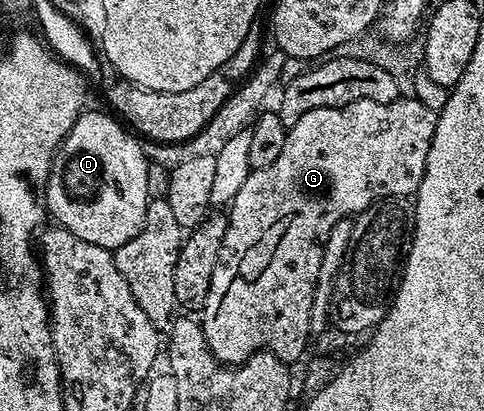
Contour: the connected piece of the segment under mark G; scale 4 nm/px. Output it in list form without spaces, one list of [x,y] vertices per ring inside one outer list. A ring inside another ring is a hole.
[[[400,97],[391,103],[358,99],[357,102],[344,107],[313,109],[302,115],[297,121],[297,125],[287,128],[285,145],[281,149],[281,154],[277,156],[277,161],[273,161],[273,165],[269,165],[269,169],[252,171],[251,176],[245,181],[245,185],[241,185],[241,193],[237,193],[235,200],[229,204],[227,232],[223,238],[221,253],[217,257],[217,269],[213,269],[213,285],[209,285],[209,297],[201,312],[205,341],[220,363],[238,365],[247,362],[249,357],[253,357],[259,351],[272,351],[281,362],[294,365],[306,353],[307,342],[313,339],[310,329],[310,314],[313,308],[318,269],[321,266],[323,243],[329,237],[330,230],[337,222],[360,215],[363,210],[380,199],[414,196],[415,190],[421,185],[421,177],[425,173],[425,161],[429,157],[431,138],[437,129],[438,120],[437,112],[428,109],[426,105],[421,105],[421,101],[417,101],[413,97],[407,97],[407,99]]]

